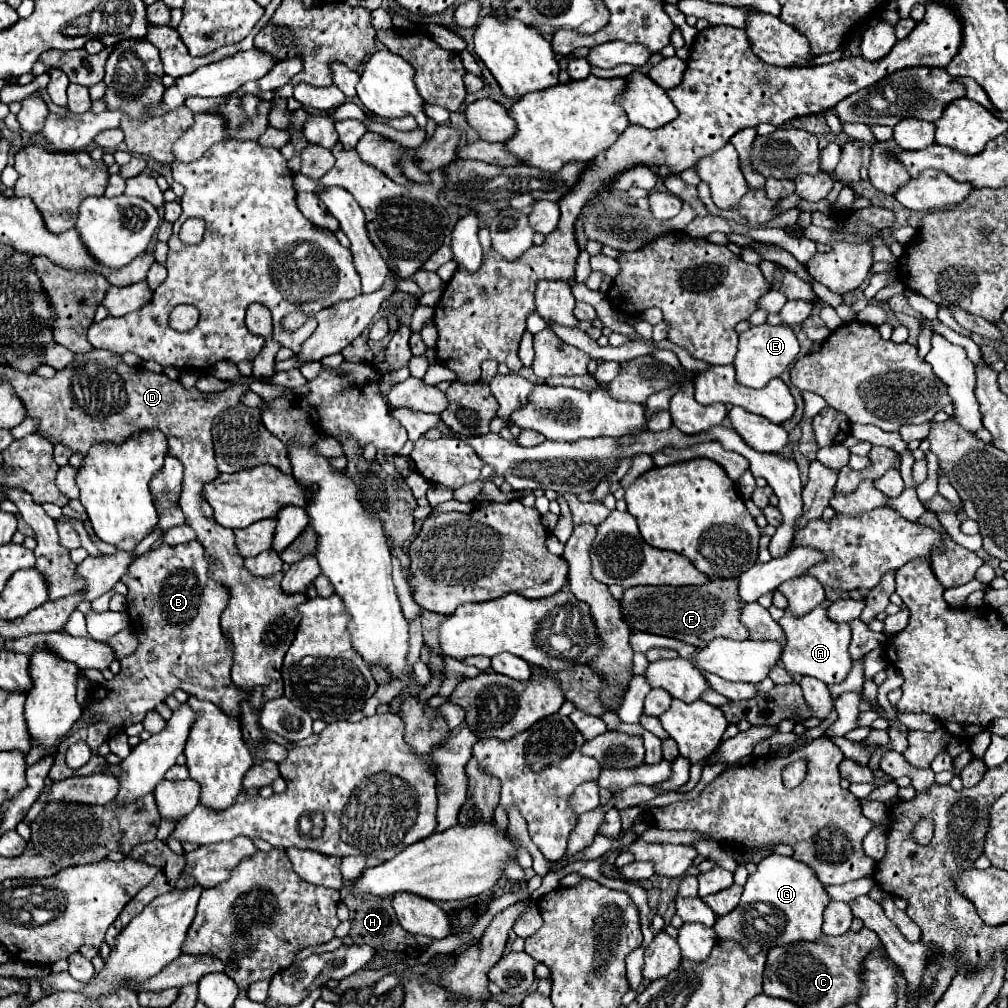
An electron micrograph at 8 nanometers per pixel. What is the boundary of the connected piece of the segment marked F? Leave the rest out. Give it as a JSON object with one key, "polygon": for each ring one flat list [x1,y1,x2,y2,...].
{"polygon":[[718,578,716,592,712,592,712,586,634,586,624,590,620,608,630,630,676,638,692,646,706,646,716,636,730,640,748,638,748,630,740,622,742,604,736,580]]}

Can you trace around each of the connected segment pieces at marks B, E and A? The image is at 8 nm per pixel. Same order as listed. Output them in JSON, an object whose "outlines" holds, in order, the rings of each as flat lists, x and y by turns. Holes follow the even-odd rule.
{"outlines":[[[196,540,176,546,162,544,156,550,134,558,128,572,122,576,122,582,128,586,126,600,130,626,138,634,140,644,134,654,120,660,122,670,114,678,124,678,124,682,104,682,100,684,100,692,96,686,94,692,82,702,82,712,96,716,98,720,94,724,82,724,62,740,48,774,54,782,68,776,106,774,108,760,97,756,98,748,114,734,124,732,122,720,144,716,154,708,154,704,164,702,168,694,172,696,174,690,184,690,200,700,210,700,226,714,240,716,238,704,244,694,230,680,232,650,228,648,220,626,220,616,228,604,228,590,210,580,204,548],[76,740,86,740,92,748,92,756,80,770,70,770,64,764,64,752]],[[780,324,780,326,754,326,746,332,740,334,740,344,738,344,738,354,732,362,736,370,736,382,748,388,764,388,772,378,780,376,796,358,798,354,798,340,796,334,792,332,790,326]],[[826,600,824,604,816,606,810,614,806,614,802,618,794,618,786,610,784,618,780,620,780,626,784,628,784,634,788,640,786,650,782,654,782,664,794,676,814,676,814,678,822,680,824,684,840,684,852,668,852,658,848,652,852,638,850,638,848,624,832,622,826,616,828,606,830,606,830,602]]]}

